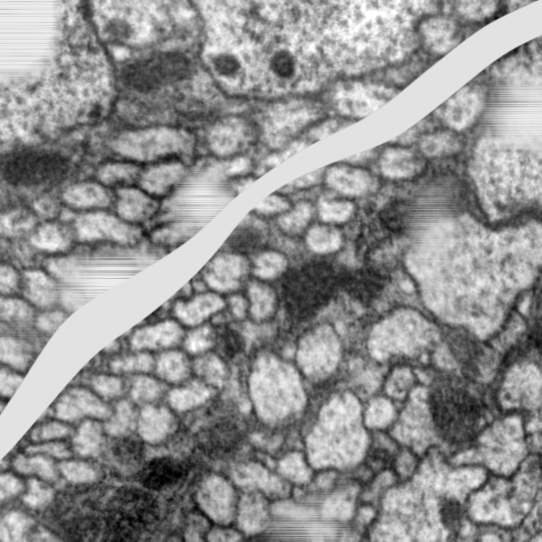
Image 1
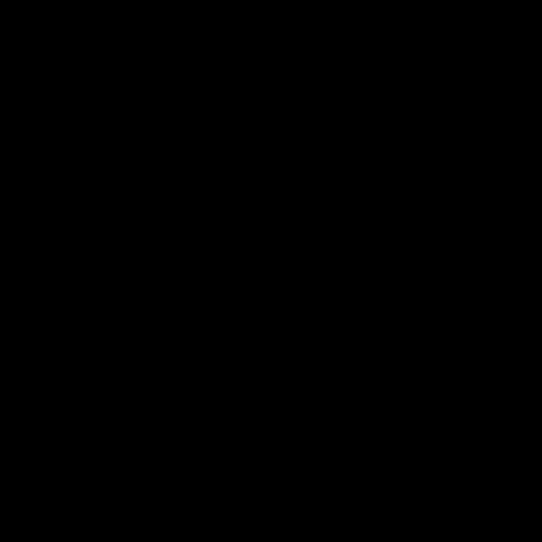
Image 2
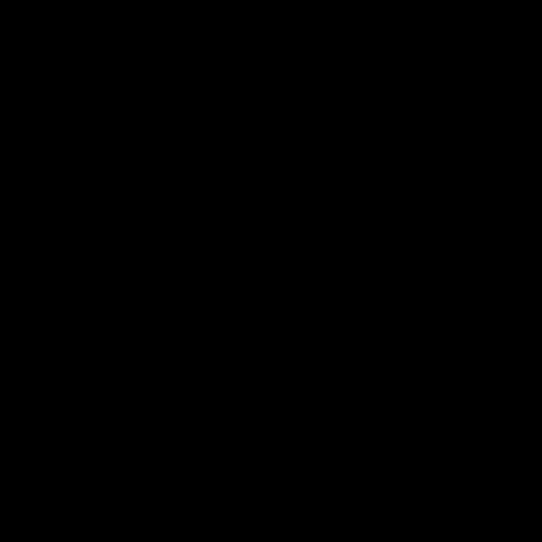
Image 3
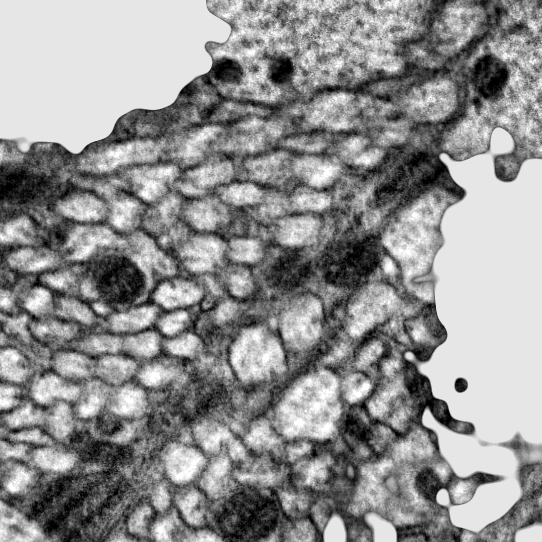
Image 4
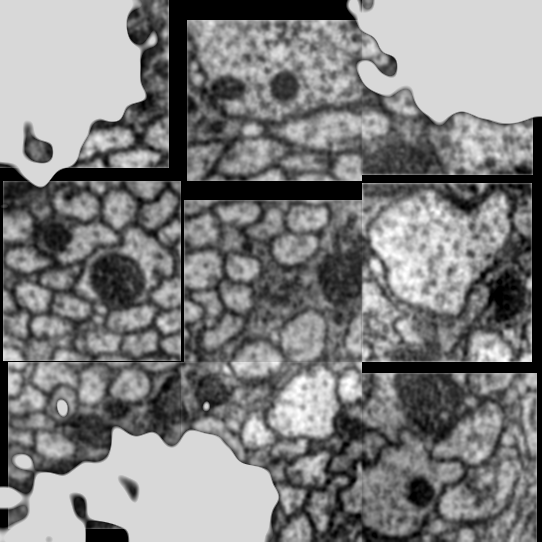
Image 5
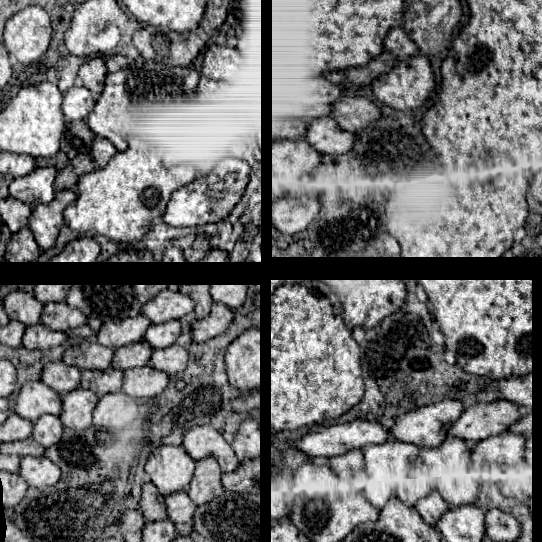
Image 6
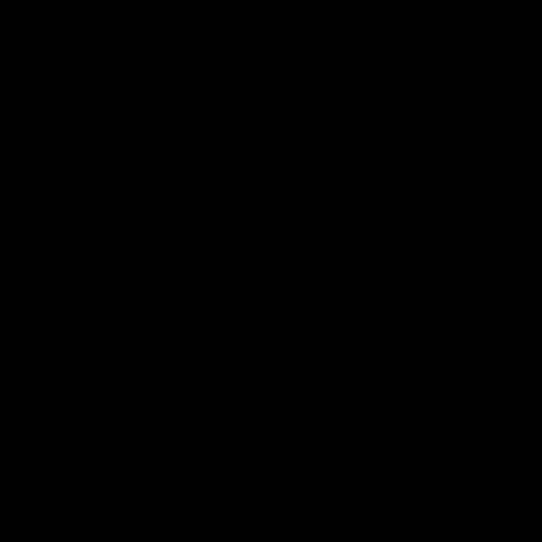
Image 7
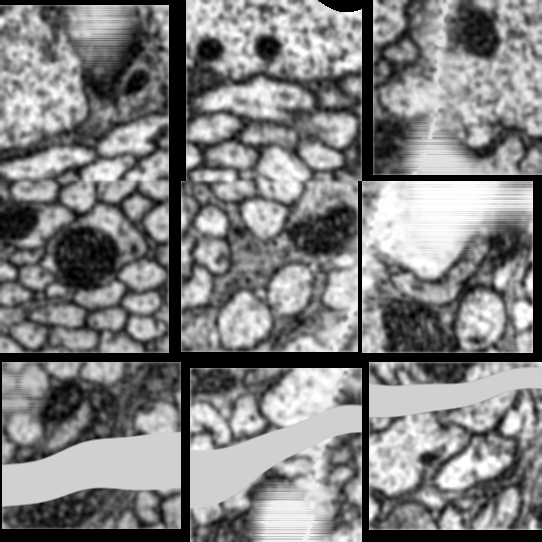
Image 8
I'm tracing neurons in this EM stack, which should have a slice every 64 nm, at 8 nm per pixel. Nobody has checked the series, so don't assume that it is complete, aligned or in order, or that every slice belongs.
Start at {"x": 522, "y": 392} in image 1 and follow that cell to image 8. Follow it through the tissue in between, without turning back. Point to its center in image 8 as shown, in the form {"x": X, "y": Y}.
{"x": 481, "y": 322}

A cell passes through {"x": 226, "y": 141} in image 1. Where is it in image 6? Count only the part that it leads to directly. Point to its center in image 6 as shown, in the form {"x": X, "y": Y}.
{"x": 429, "y": 427}

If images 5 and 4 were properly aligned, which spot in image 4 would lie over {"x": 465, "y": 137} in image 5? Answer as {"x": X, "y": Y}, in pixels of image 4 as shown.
{"x": 475, "y": 143}

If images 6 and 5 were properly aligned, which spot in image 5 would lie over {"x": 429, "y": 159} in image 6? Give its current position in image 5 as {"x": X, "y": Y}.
{"x": 428, "y": 165}

